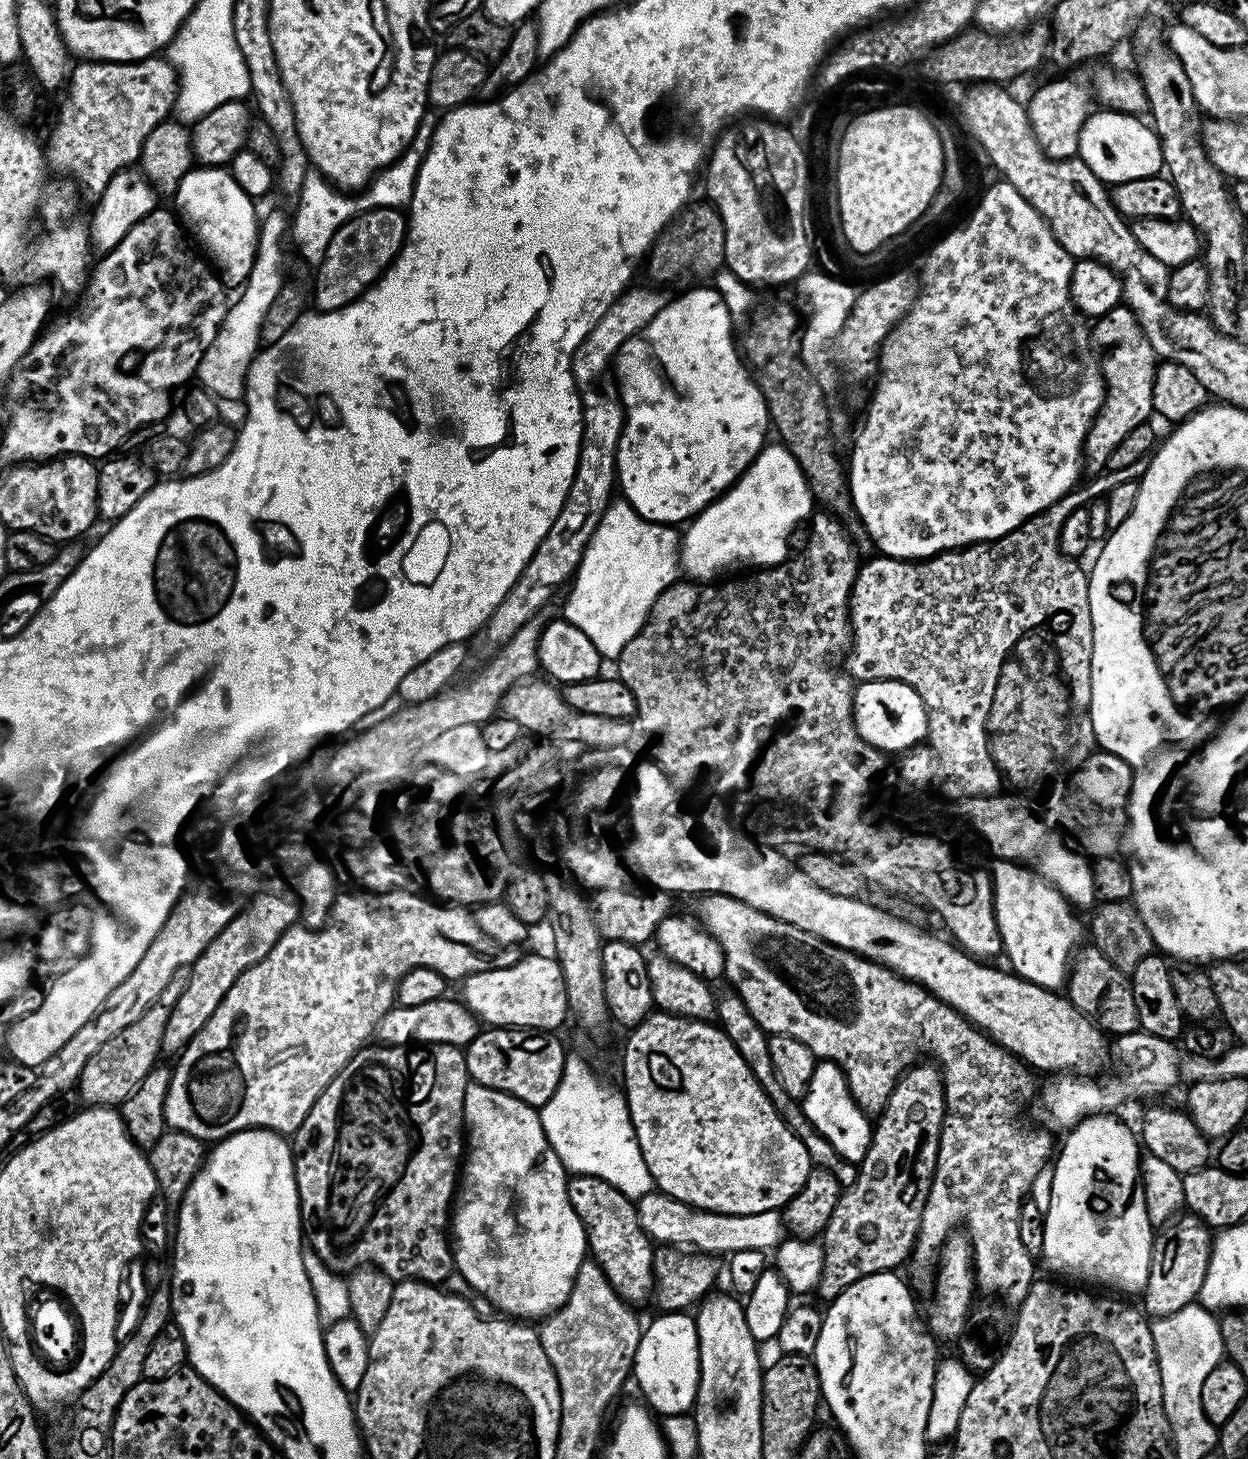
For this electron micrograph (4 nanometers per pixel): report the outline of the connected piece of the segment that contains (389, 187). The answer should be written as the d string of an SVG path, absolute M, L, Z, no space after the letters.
M428 122L421 123L420 127L416 129L414 138L407 141L406 147L397 155L396 159L357 195L361 195L357 200L352 197L355 195L345 194L343 191L337 190L323 175L305 175L298 188L300 201L296 204L296 213L293 214L292 218L290 216L290 236L292 234L293 238L296 239L297 246L300 247L301 258L312 266L321 264L324 261L326 246L330 242L330 238L345 222L352 219L361 210L373 208L403 209L412 199L412 186L416 181L416 171L419 170L424 153L427 152L429 144L432 143L433 131L431 123L429 125Z

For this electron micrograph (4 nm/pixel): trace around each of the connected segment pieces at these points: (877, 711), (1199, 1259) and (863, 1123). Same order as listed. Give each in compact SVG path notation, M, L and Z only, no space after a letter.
M866 680L854 688L855 731L885 754L915 749L927 737L930 727L930 713L919 694L900 680Z
M1180 1214L1155 1233L1152 1241L1152 1269L1148 1271L1148 1285L1142 1293L1145 1306L1156 1312L1152 1314L1177 1312L1199 1297L1202 1282L1210 1276L1208 1260L1213 1259L1214 1240L1208 1237L1207 1231L1209 1229L1200 1217Z
M824 1058L817 1063L808 1083L808 1093L802 1097L802 1107L809 1122L825 1136L853 1166L859 1165L872 1141L873 1121L866 1115L865 1109L856 1103L848 1089L848 1077L840 1069L839 1063Z

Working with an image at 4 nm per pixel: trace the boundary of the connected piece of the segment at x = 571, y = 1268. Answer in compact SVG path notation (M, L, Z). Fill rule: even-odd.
M469 1083L464 1095L467 1152L450 1232L454 1237L455 1267L470 1287L485 1292L498 1307L513 1312L508 1313L513 1317L544 1318L568 1300L589 1247L584 1223L568 1201L568 1176L564 1163L546 1138L539 1111L535 1107L532 1109L526 1101L498 1088Z

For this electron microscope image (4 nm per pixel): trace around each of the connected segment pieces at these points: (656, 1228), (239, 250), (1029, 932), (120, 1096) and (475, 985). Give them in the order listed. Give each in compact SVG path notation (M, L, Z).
M653 1190L635 1201L636 1213L644 1231L657 1245L671 1246L681 1250L703 1252L705 1254L731 1254L738 1250L758 1250L767 1253L775 1249L785 1239L786 1225L783 1215L771 1208L765 1212L750 1214L726 1214L725 1212L706 1212L684 1204L665 1192Z
M196 166L181 178L174 199L180 207L179 215L184 215L204 239L204 248L212 255L211 263L222 273L223 283L243 285L257 256L258 216L253 197L238 186L231 171L220 166Z
M996 860L993 865L990 868L993 883L992 907L1003 944L1003 955L1008 955L1008 960L1012 963L1011 971L1020 979L1037 984L1039 988L1059 989L1056 987L1065 983L1070 957L1077 947L1073 909L1059 888L1049 881L1048 885L1042 877L1035 876L1028 866L1010 860Z
M191 967L177 970L174 978L170 978L166 990L162 990L160 997L147 1008L142 1018L138 1018L138 1022L124 1031L121 1037L106 1042L106 1046L102 1046L102 1050L98 1050L98 1054L94 1054L90 1062L82 1066L78 1089L80 1088L80 1096L85 1100L83 1102L85 1105L119 1106L123 1104L126 1098L130 1098L130 1094L134 1094L138 1082L142 1082L142 1078L146 1078L148 1071L156 1067L162 1056L160 1047L162 1034L166 1034L166 1018L170 1018L170 1010L174 1002L178 1002L178 994L182 994L182 990L186 988L186 982L191 973Z
M528 956L509 968L489 967L482 972L473 972L462 984L463 1003L473 1016L488 1026L556 1030L564 1016L569 1015L569 1008L564 974L559 963L549 956Z

